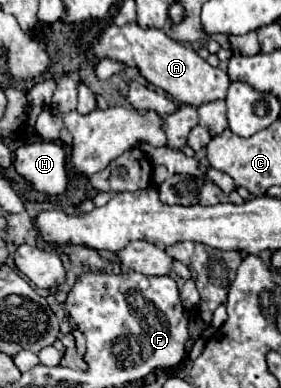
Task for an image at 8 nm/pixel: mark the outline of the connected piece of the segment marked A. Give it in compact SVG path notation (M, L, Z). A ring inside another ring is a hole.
M137 23L123 27L111 25L99 35L97 41L93 41L91 49L99 59L107 57L127 63L129 67L137 67L149 83L167 91L175 101L183 105L199 107L209 101L225 99L227 87L231 83L225 71L221 71L219 67L211 67L191 47L167 37L163 29L141 29Z

